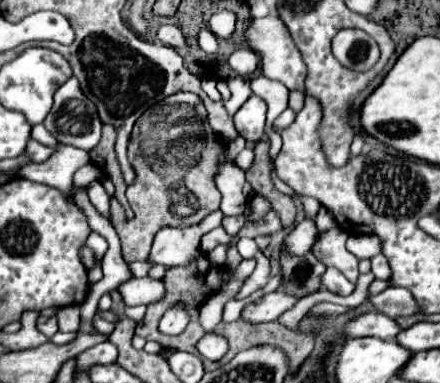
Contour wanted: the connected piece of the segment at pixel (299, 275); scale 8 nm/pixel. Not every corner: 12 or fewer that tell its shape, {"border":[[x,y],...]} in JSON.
{"border":[[309,252],[281,256],[283,288],[295,296],[319,290],[325,266]]}

